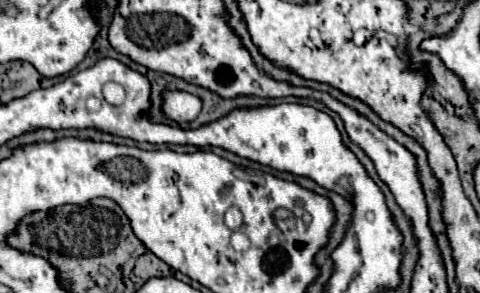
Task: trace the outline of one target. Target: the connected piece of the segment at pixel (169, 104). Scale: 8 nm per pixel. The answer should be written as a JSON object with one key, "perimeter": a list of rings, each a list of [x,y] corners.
{"perimeter":[[[164,90],[162,92],[162,114],[168,120],[192,122],[200,114],[200,100],[182,90]]]}

